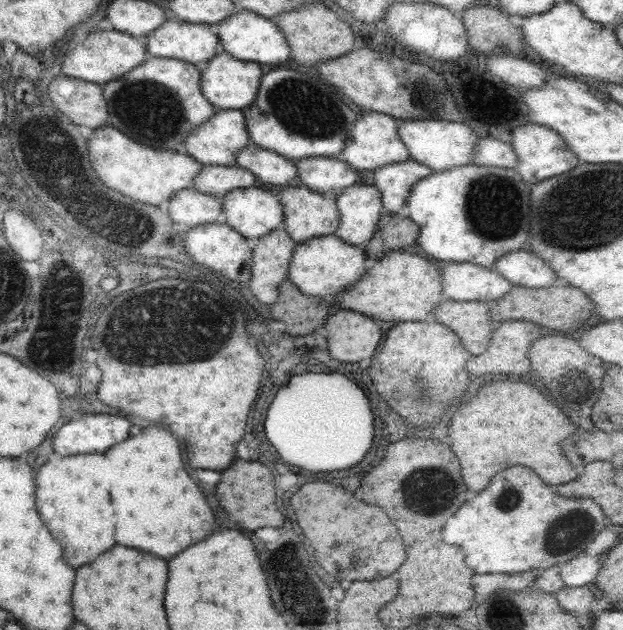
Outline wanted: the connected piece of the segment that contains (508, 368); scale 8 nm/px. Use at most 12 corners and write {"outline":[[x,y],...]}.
{"outline":[[520,320],[496,324],[486,351],[470,354],[464,368],[522,373],[539,326]]}

